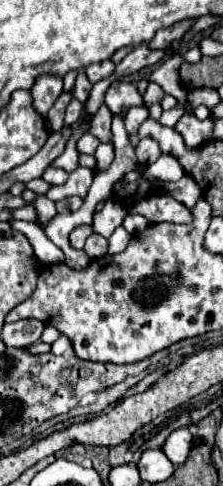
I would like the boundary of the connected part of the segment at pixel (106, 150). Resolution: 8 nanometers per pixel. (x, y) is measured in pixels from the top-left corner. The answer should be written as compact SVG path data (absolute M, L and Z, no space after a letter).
M100 143L94 157L98 161L98 171L106 171L110 167L110 163L114 161L114 147L110 143Z

